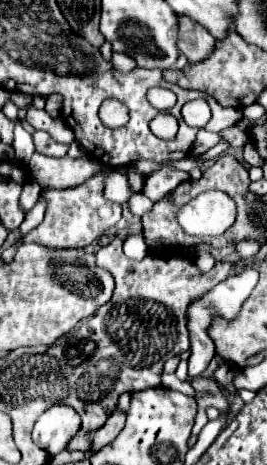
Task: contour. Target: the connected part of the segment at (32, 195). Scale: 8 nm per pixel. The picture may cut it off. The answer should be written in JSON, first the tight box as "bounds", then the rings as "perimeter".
{"bounds":[20,181,42,213],"perimeter":[[[36,181],[26,182],[20,195],[20,208],[25,213],[30,211],[38,201],[41,193],[42,187]]]}

